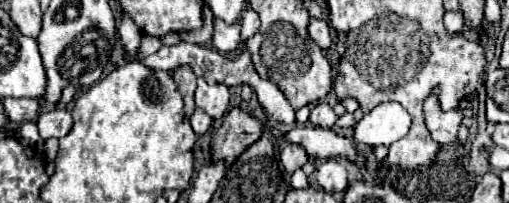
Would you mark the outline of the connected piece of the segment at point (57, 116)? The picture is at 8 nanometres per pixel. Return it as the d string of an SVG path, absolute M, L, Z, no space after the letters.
M58 108L58 110L52 110L52 112L46 112L46 114L40 114L38 120L38 130L40 130L40 136L44 140L48 138L62 138L70 132L72 128L72 116L66 108Z

